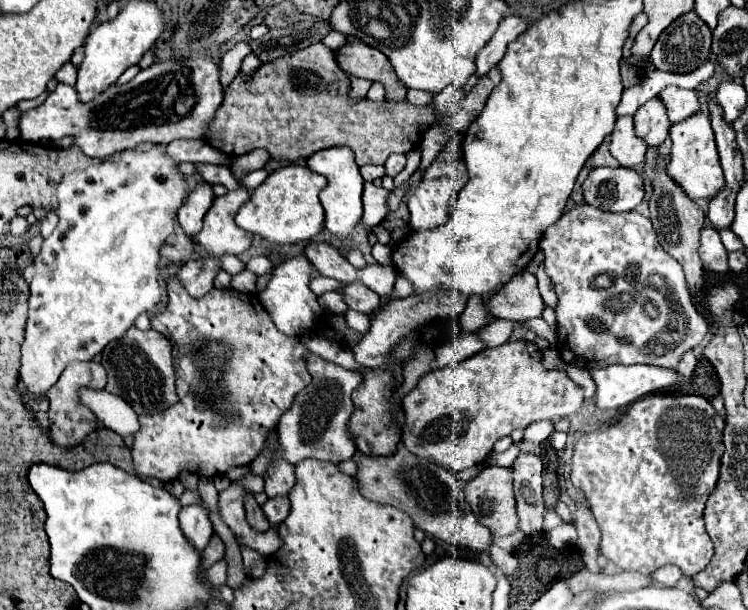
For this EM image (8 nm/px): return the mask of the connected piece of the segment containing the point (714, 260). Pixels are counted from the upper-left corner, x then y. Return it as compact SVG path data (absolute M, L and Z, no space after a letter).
M705 227L701 231L701 247L699 257L703 261L703 267L713 273L727 273L727 249L721 243L719 233L713 227Z

